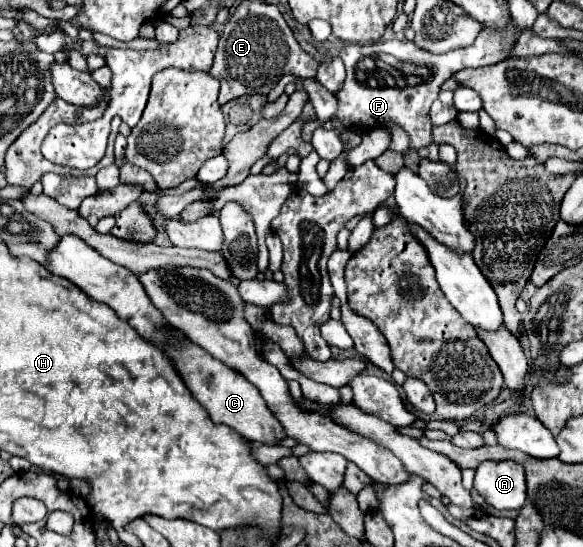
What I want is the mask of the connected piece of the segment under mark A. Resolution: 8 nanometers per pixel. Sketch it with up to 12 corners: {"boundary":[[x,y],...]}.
{"boundary":[[481,462],[475,490],[497,510],[521,510],[523,466]]}

